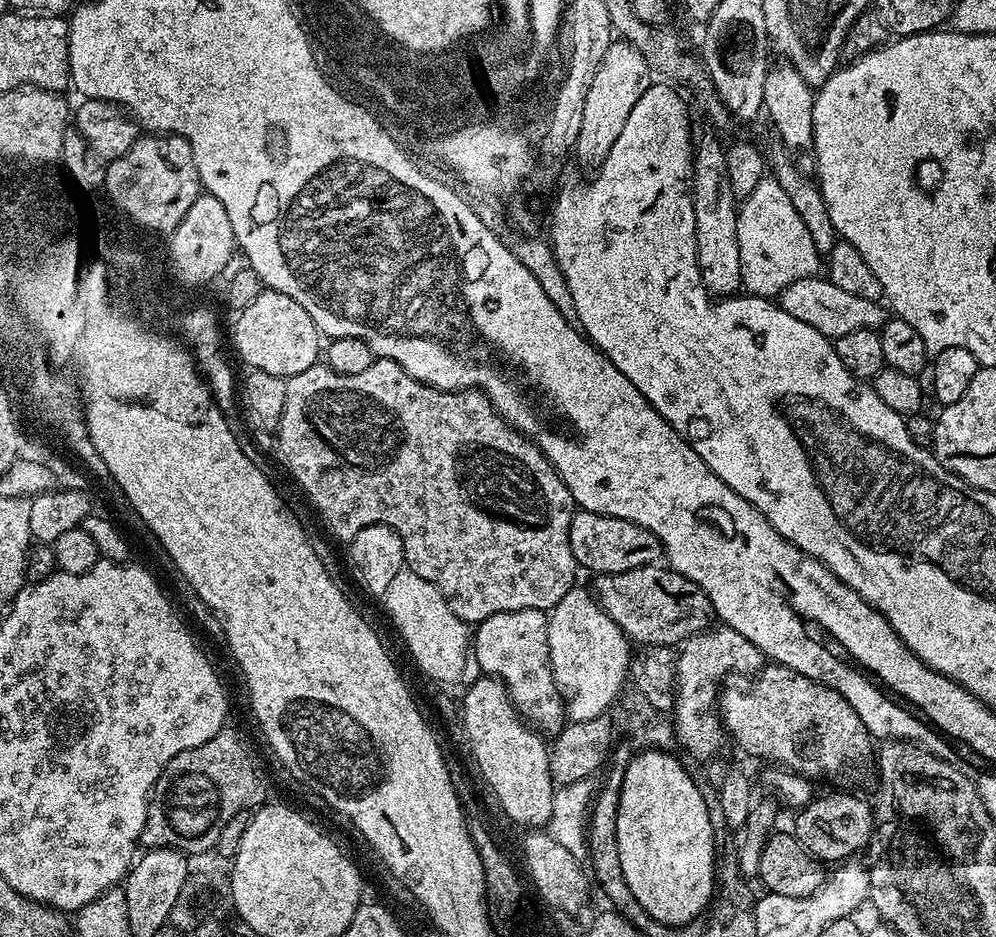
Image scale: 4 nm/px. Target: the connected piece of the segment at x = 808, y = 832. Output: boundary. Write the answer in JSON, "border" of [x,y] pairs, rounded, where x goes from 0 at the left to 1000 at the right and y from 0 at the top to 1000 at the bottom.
{"border":[[[838,847],[832,848],[831,854],[822,854],[798,868],[797,891],[814,914],[824,920],[847,920],[854,917],[854,912],[863,908],[870,900],[874,900],[879,889],[879,870],[872,855],[870,857],[859,847],[854,847],[851,854],[843,854]]]}

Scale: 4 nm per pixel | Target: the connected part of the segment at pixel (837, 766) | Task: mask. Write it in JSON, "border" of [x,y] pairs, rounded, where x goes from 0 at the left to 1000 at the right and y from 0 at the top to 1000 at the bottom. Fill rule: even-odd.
{"border":[[[778,707],[764,713],[752,730],[755,731],[748,739],[743,734],[728,733],[721,744],[725,772],[734,789],[736,785],[743,793],[745,801],[763,811],[776,811],[779,814],[776,816],[809,828],[816,835],[822,834],[822,828],[843,828],[854,820],[865,819],[874,807],[877,810],[877,787],[871,784],[865,766],[857,762],[857,753],[853,753],[853,749],[849,749],[849,745],[845,745],[838,734],[822,730]]]}

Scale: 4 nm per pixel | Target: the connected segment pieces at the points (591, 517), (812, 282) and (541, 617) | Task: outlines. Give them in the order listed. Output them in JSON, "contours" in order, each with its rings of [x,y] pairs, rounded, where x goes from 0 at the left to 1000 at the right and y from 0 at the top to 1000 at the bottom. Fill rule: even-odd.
{"contours":[[[[585,544],[575,546],[572,553],[572,587],[583,607],[591,606],[594,613],[603,615],[659,602],[665,593],[663,576],[653,566],[624,553]]],[[[823,292],[810,295],[789,305],[789,309],[783,312],[781,323],[785,331],[789,331],[789,335],[809,344],[809,348],[817,348],[817,352],[832,361],[854,356],[855,353],[866,350],[883,351],[890,340],[890,329],[887,323],[860,318],[857,314],[837,305],[835,299]]],[[[516,651],[496,655],[476,670],[476,709],[485,720],[503,726],[510,734],[514,752],[527,773],[543,783],[557,783],[568,772],[564,735],[554,725],[550,660],[540,651]]]]}

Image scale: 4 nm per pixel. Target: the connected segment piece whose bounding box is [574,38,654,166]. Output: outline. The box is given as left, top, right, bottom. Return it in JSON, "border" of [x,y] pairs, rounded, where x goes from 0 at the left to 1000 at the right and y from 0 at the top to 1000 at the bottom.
{"border":[[[615,42],[612,53],[608,53],[608,62],[604,62],[604,70],[600,70],[600,79],[596,79],[596,88],[592,88],[592,96],[588,96],[588,113],[584,116],[584,139],[580,139],[577,165],[582,165],[594,177],[603,175],[608,164],[612,164],[612,156],[620,152],[620,143],[624,143],[624,134],[629,134],[633,117],[641,113],[641,105],[649,100],[656,88],[657,78],[647,59],[631,43]]]}

